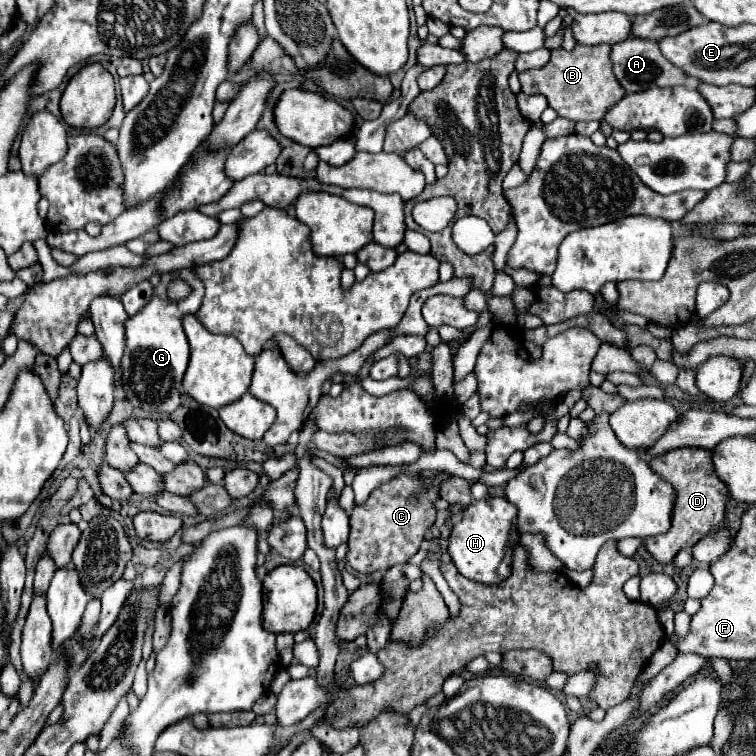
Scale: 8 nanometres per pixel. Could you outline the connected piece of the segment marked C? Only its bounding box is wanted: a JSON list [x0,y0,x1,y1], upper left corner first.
[346,475,450,573]

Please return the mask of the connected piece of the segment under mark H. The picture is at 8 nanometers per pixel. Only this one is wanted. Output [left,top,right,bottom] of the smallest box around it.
[448,497,518,585]

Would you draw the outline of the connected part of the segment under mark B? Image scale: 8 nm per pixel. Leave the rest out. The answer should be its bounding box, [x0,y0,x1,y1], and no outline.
[518,45,626,121]

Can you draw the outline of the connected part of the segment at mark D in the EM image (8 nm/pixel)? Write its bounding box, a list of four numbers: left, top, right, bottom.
[644,447,730,565]

